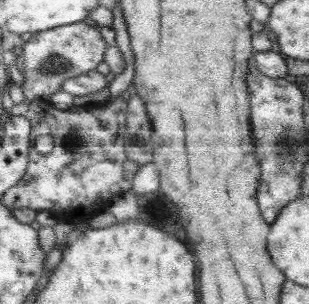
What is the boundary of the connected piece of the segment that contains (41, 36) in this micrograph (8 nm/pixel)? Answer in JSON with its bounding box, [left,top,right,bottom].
[23,21,109,100]

